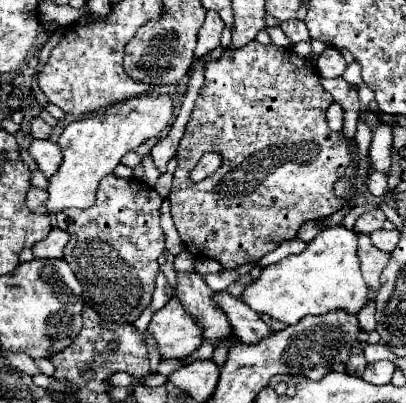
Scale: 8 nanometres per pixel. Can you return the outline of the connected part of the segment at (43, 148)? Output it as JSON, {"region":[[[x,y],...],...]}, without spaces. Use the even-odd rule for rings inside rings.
{"region":[[[32,140],[28,152],[38,162],[38,166],[46,178],[50,178],[62,162],[62,152],[60,152],[58,144],[54,144],[52,140]]]}

